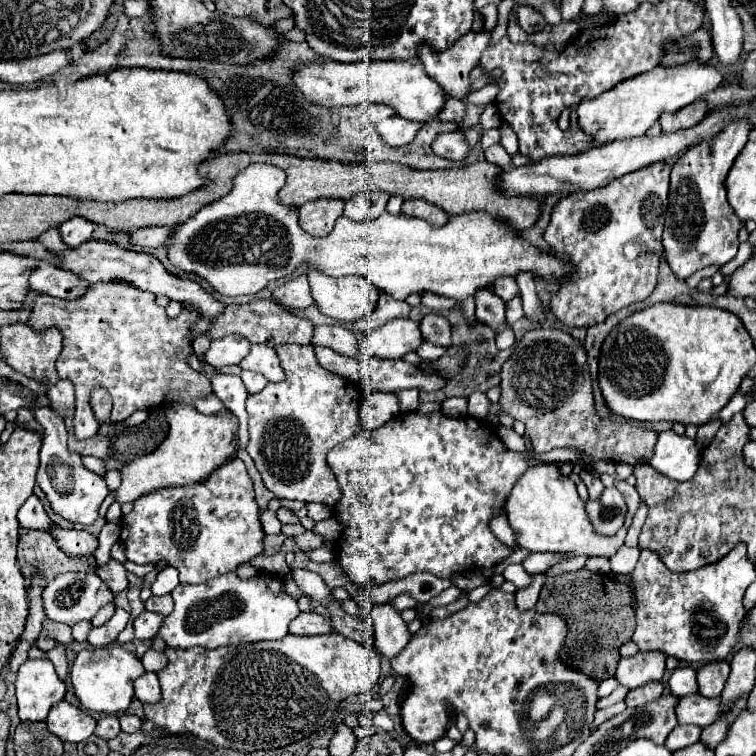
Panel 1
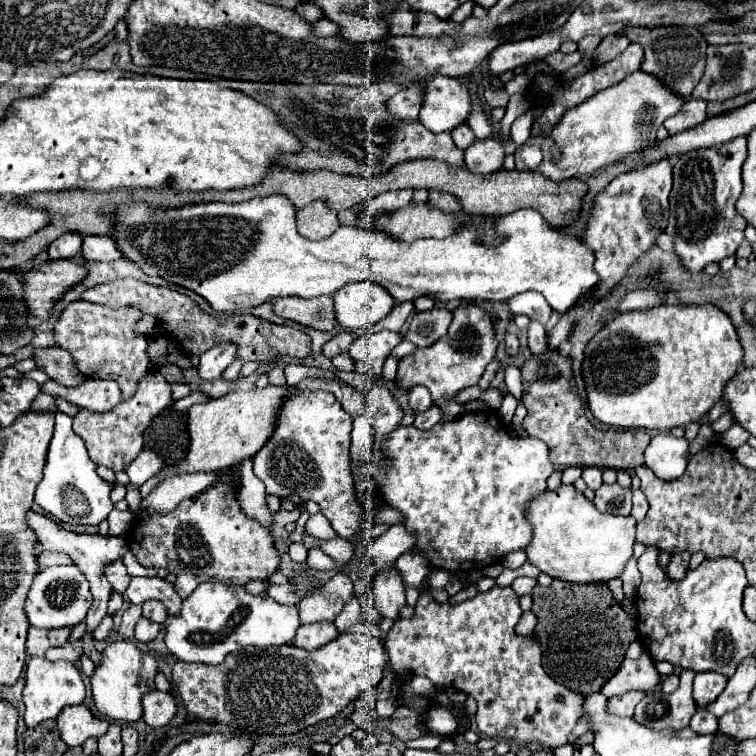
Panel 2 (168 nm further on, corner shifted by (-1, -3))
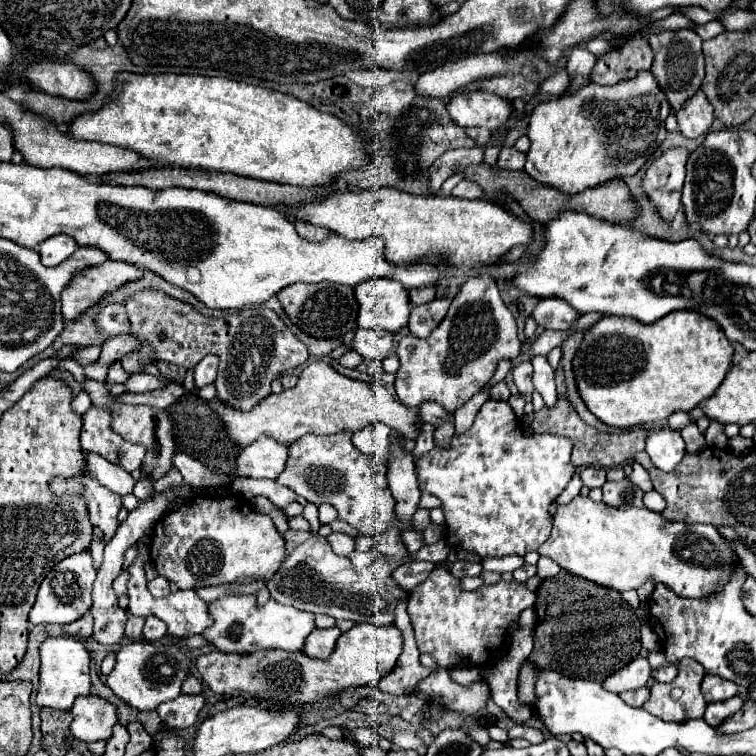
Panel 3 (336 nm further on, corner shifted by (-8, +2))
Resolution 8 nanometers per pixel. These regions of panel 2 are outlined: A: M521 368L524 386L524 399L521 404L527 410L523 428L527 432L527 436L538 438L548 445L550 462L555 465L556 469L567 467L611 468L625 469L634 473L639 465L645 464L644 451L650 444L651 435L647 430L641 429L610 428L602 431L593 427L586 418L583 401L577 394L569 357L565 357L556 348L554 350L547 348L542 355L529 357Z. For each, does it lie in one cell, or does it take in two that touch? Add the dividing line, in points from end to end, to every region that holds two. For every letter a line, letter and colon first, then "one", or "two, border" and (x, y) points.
A: one

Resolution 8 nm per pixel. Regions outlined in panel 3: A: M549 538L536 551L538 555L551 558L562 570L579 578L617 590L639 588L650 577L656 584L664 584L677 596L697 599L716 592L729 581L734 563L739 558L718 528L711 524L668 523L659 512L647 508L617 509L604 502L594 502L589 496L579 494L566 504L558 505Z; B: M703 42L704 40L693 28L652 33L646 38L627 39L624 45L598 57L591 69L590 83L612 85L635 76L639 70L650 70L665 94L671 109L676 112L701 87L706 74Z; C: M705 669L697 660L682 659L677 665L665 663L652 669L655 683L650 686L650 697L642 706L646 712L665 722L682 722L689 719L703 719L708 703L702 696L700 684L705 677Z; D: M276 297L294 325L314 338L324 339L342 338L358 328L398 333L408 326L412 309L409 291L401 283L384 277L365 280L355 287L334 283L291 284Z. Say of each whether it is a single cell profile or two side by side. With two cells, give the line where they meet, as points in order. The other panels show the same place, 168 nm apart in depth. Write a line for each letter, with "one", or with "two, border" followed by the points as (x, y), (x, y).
A: one
B: two, border (646, 38), (653, 54), (650, 69)
C: two, border (676, 665), (677, 672), (674, 679), (667, 682), (655, 681)
D: two, border (353, 287), (353, 295), (358, 305), (355, 320), (358, 327)

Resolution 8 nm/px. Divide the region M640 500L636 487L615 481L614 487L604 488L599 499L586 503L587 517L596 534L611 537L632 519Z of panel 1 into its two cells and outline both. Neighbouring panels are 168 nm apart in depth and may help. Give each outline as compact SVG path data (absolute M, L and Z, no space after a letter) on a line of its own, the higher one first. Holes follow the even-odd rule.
M615 481L614 488L618 490L623 498L625 499L625 503L628 506L628 511L626 514L627 521L630 521L635 514L635 511L638 510L640 506L640 497L636 490L636 487L631 486L625 481Z
M614 487L604 488L599 499L588 501L586 511L594 531L603 537L614 536L627 522L628 506Z

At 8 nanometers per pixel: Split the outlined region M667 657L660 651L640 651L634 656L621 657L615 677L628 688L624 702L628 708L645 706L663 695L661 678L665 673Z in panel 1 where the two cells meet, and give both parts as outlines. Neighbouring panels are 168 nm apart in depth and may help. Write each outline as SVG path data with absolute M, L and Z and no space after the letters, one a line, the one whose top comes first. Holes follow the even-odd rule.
M640 651L634 656L621 657L615 677L620 685L632 689L651 681L661 681L665 673L667 657L660 651Z
M651 681L643 686L628 689L624 702L628 708L645 706L646 703L655 702L663 695L663 684L661 681Z

